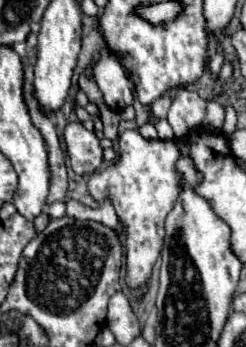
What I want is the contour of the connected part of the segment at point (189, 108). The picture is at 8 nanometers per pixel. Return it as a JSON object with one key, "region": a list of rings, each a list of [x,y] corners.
{"region":[[[176,88],[172,106],[168,110],[168,122],[176,136],[186,136],[192,130],[200,128],[206,114],[206,102],[196,94],[182,88]]]}

